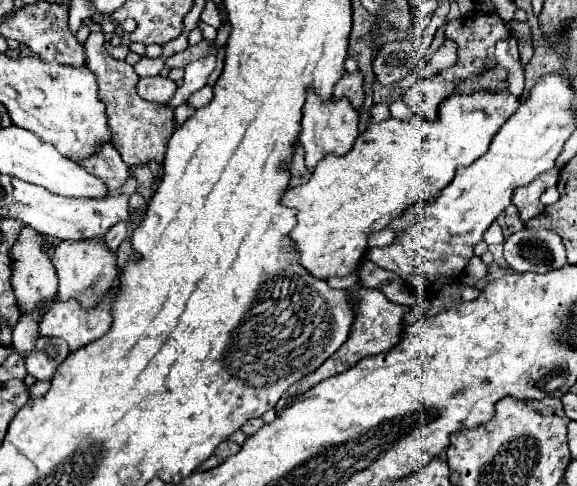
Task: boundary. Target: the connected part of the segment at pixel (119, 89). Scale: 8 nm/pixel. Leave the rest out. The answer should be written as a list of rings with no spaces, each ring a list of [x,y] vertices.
[[[92,31],[84,43],[86,51],[86,65],[98,77],[100,87],[100,101],[106,105],[108,115],[108,129],[112,133],[112,143],[120,151],[126,165],[136,167],[148,163],[148,159],[156,159],[162,167],[162,157],[166,151],[166,143],[174,133],[174,111],[164,109],[162,103],[152,103],[140,99],[136,93],[138,73],[126,61],[118,61],[104,49],[104,33]]]

